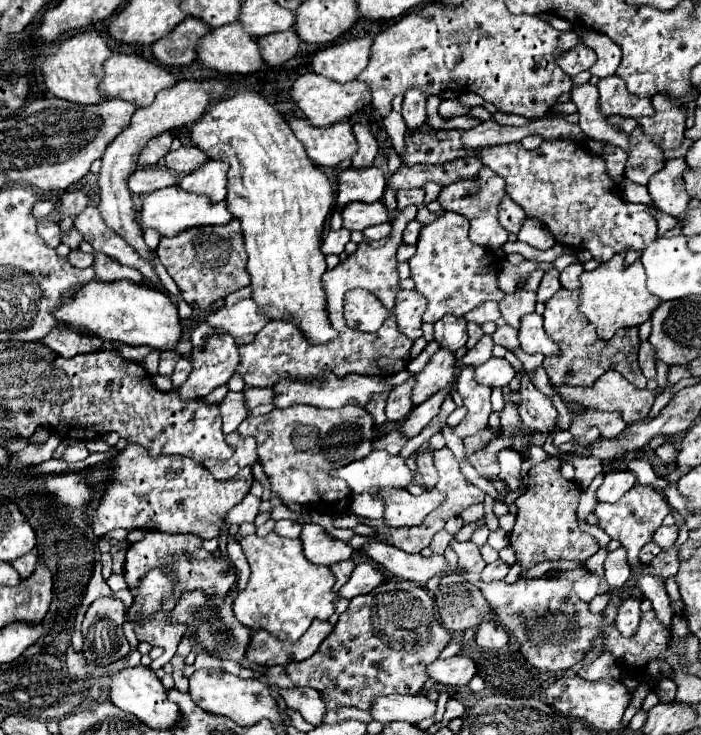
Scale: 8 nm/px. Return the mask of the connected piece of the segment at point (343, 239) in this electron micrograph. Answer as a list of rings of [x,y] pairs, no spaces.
[[[341,228],[341,230],[337,230],[337,232],[329,232],[327,234],[327,238],[323,240],[323,246],[321,246],[321,250],[323,250],[323,254],[341,254],[343,250],[345,250],[345,244],[349,242],[349,230],[345,230],[345,228]]]

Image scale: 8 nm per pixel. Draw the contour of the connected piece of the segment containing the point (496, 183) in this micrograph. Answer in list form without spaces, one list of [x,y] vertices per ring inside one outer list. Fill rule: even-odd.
[[[481,168],[479,176],[481,176],[481,180],[477,180],[477,182],[459,180],[459,184],[445,186],[439,192],[437,200],[443,210],[457,212],[471,222],[471,242],[491,248],[491,250],[497,250],[507,242],[507,236],[509,236],[509,232],[497,220],[497,208],[501,204],[501,198],[505,196],[505,182],[497,174],[489,172],[489,168]]]

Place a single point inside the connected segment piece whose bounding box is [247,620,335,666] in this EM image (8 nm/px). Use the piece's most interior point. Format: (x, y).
(265, 649)

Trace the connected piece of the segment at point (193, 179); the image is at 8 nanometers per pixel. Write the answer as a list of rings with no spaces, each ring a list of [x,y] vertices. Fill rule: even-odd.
[[[207,160],[201,168],[181,178],[179,186],[187,192],[209,196],[213,202],[225,200],[227,195],[228,164],[219,160]]]

